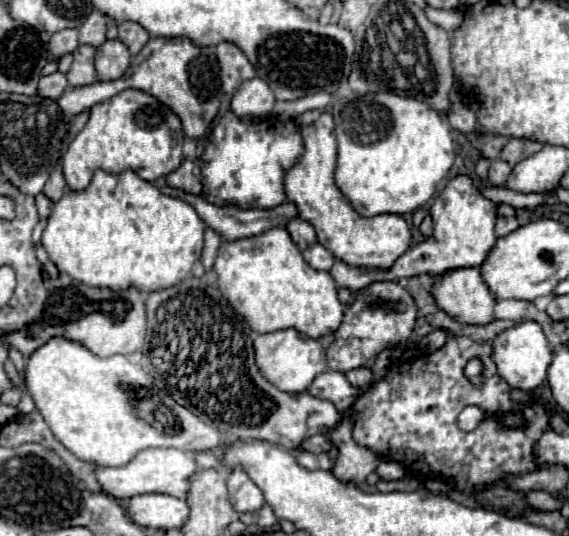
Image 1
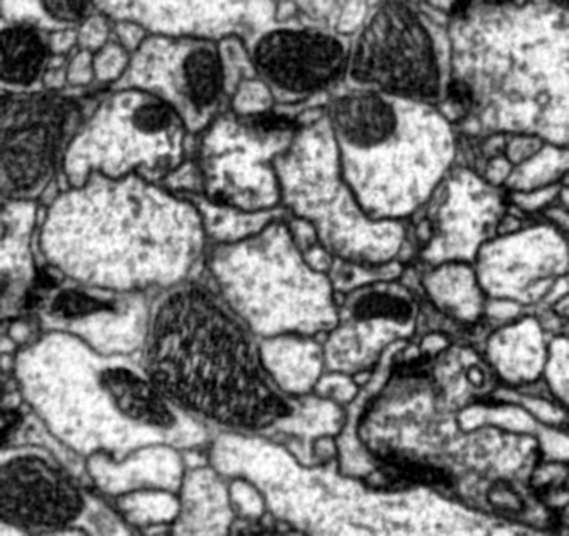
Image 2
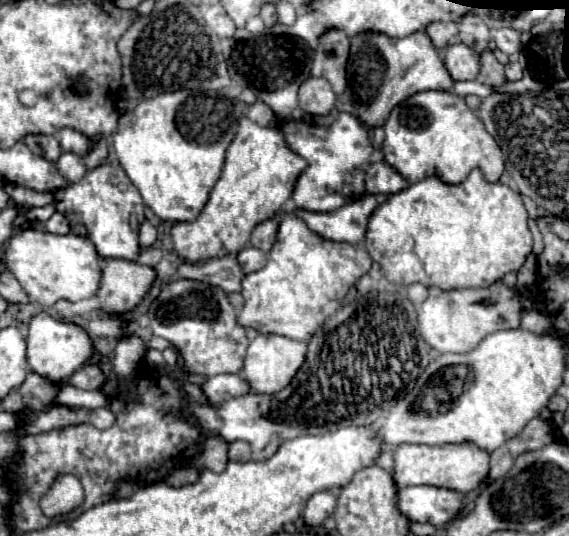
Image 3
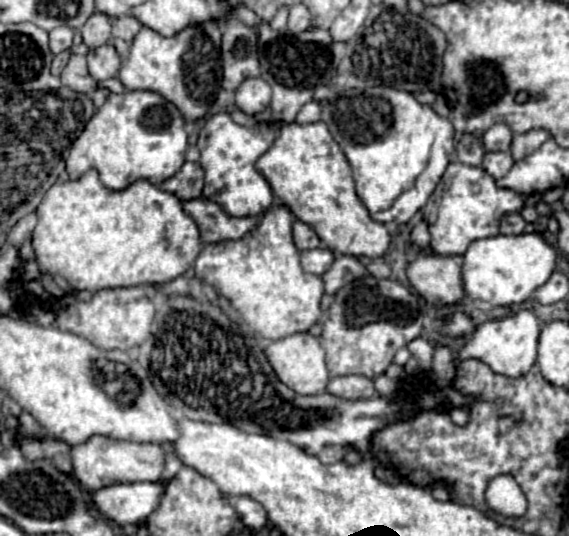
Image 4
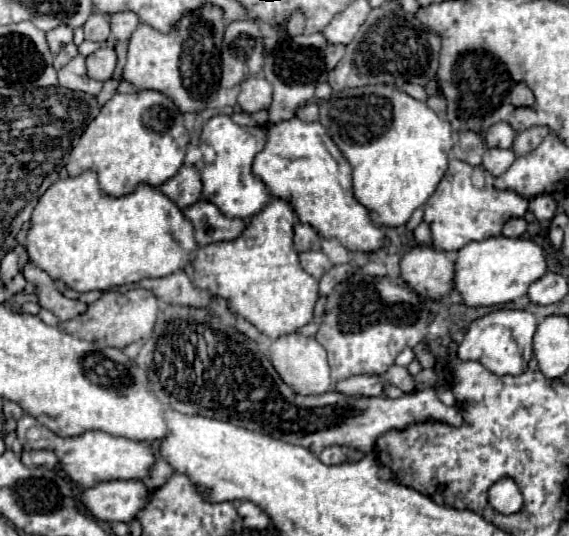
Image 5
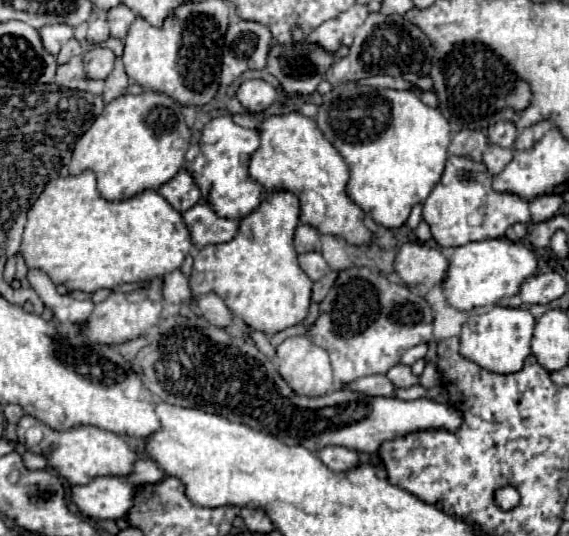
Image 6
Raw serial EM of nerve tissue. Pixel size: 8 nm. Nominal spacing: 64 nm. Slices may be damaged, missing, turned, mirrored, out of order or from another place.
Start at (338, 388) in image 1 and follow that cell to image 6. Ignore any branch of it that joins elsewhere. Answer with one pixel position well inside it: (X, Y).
(374, 385)

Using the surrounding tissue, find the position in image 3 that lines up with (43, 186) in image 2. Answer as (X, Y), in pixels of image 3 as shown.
(525, 186)

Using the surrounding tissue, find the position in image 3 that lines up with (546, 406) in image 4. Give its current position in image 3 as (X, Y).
(22, 406)

